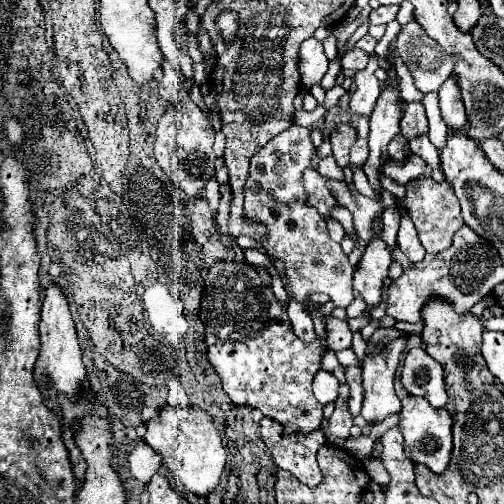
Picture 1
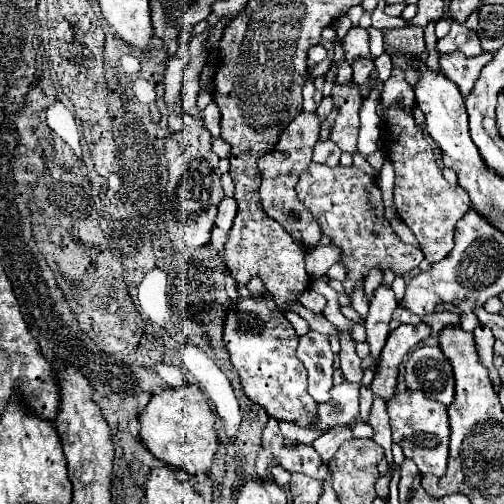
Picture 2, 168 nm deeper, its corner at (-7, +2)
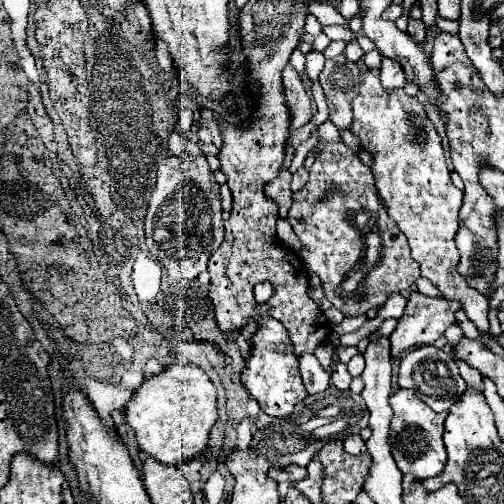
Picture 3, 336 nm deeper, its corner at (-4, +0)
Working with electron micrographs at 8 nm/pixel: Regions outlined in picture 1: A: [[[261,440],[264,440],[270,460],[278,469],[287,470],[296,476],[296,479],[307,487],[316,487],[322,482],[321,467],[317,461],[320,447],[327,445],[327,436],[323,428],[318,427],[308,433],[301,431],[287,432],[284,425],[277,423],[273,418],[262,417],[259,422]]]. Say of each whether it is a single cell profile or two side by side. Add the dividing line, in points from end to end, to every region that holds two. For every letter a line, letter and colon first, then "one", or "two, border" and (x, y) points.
A: one

